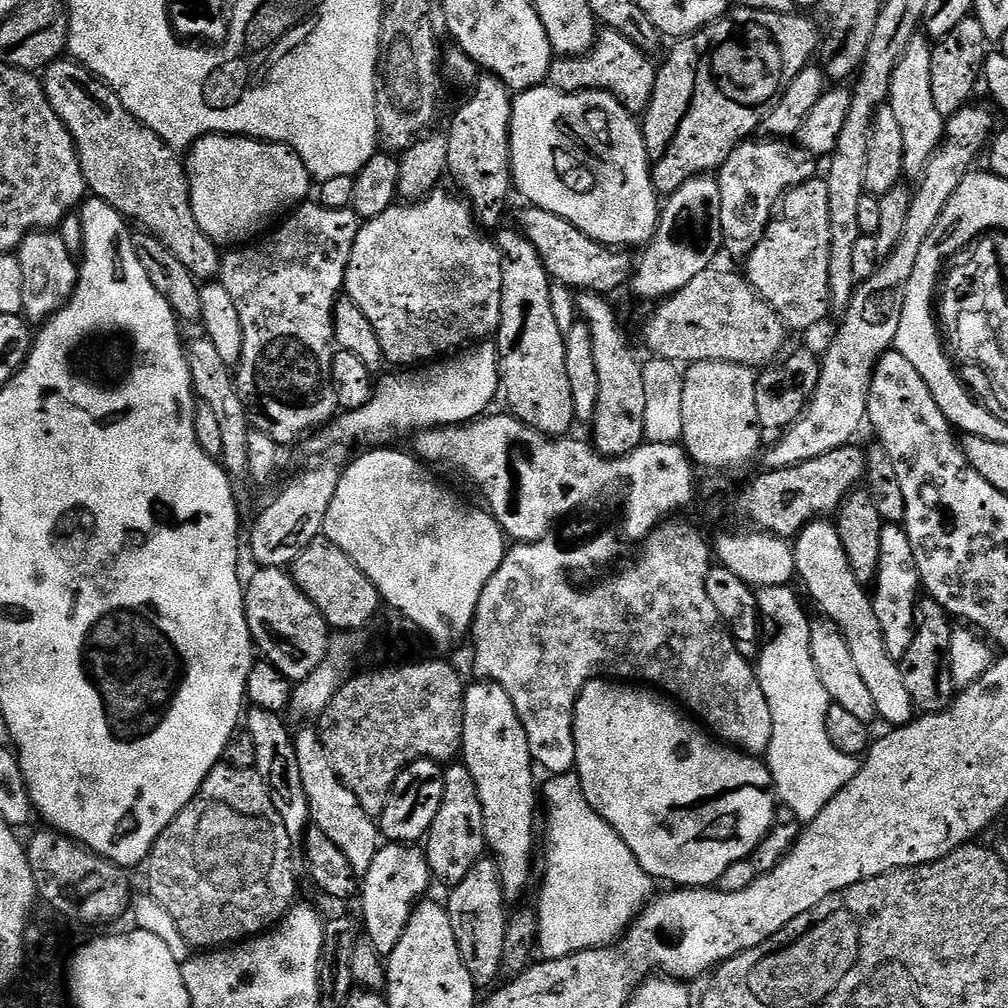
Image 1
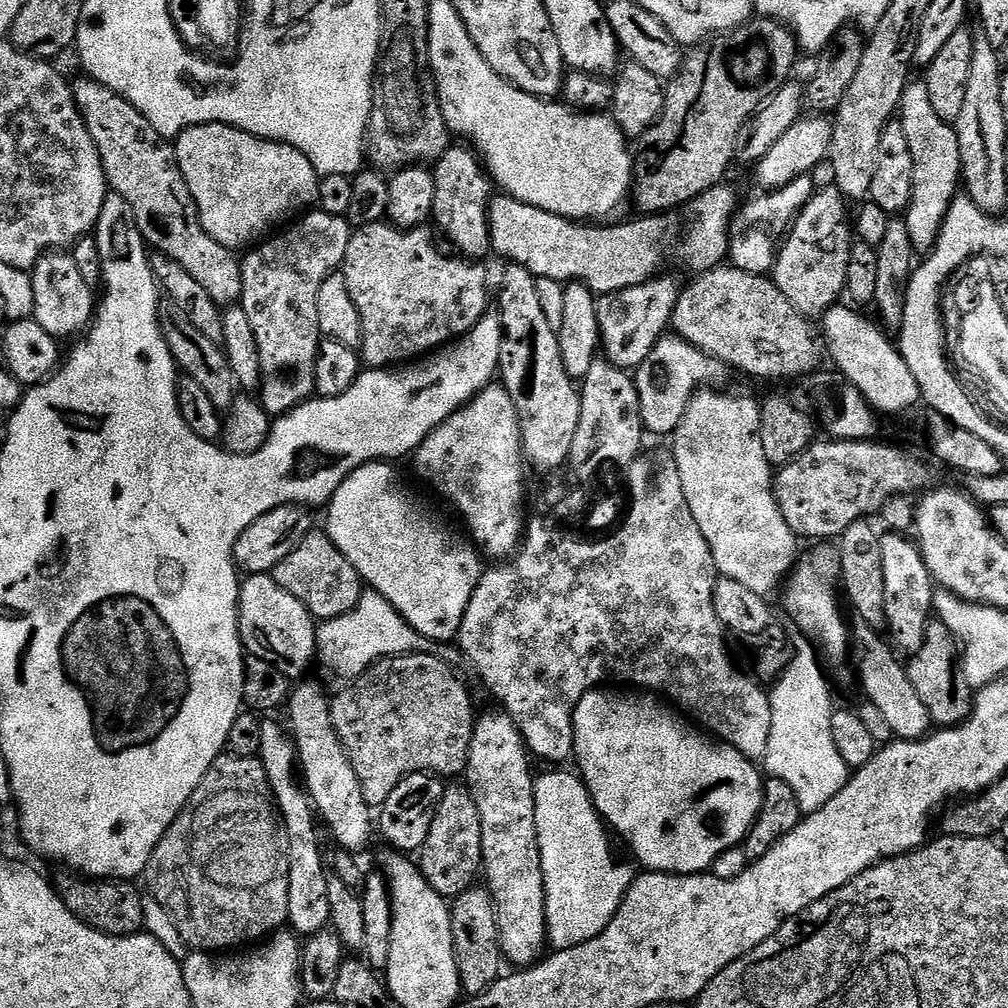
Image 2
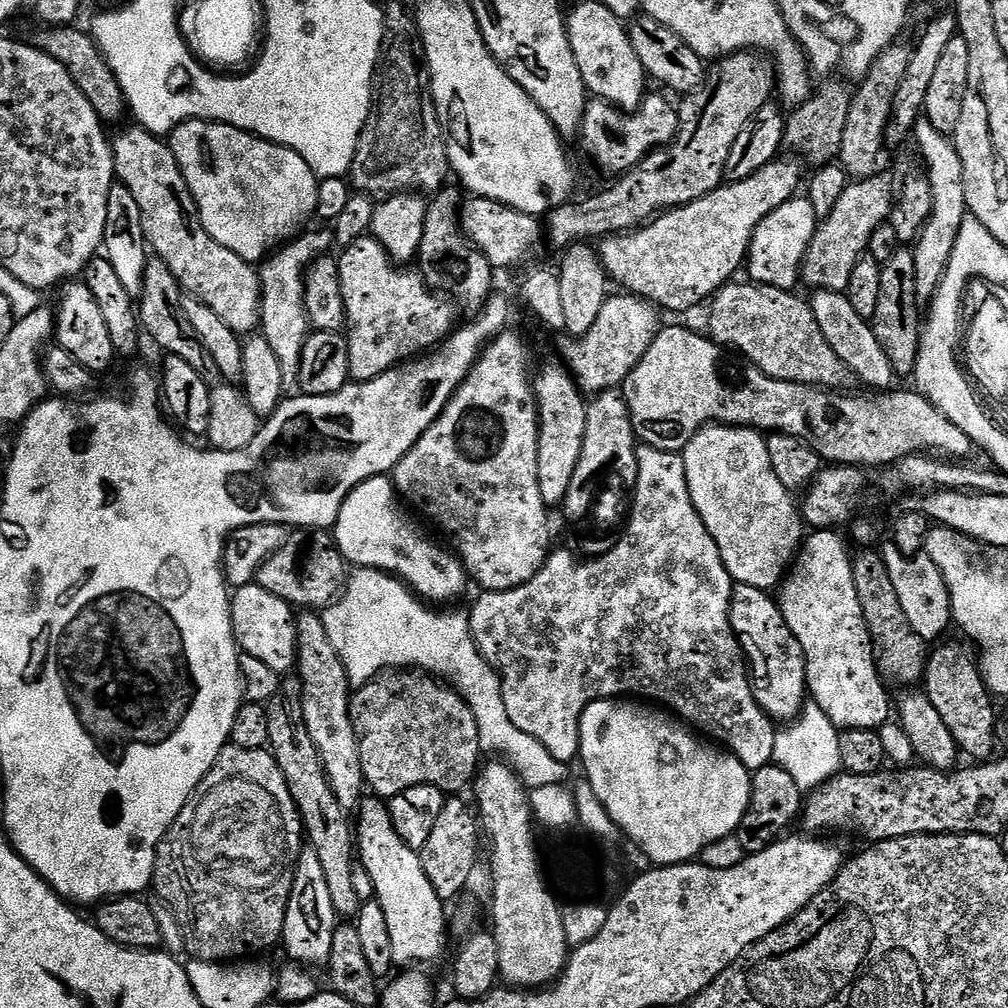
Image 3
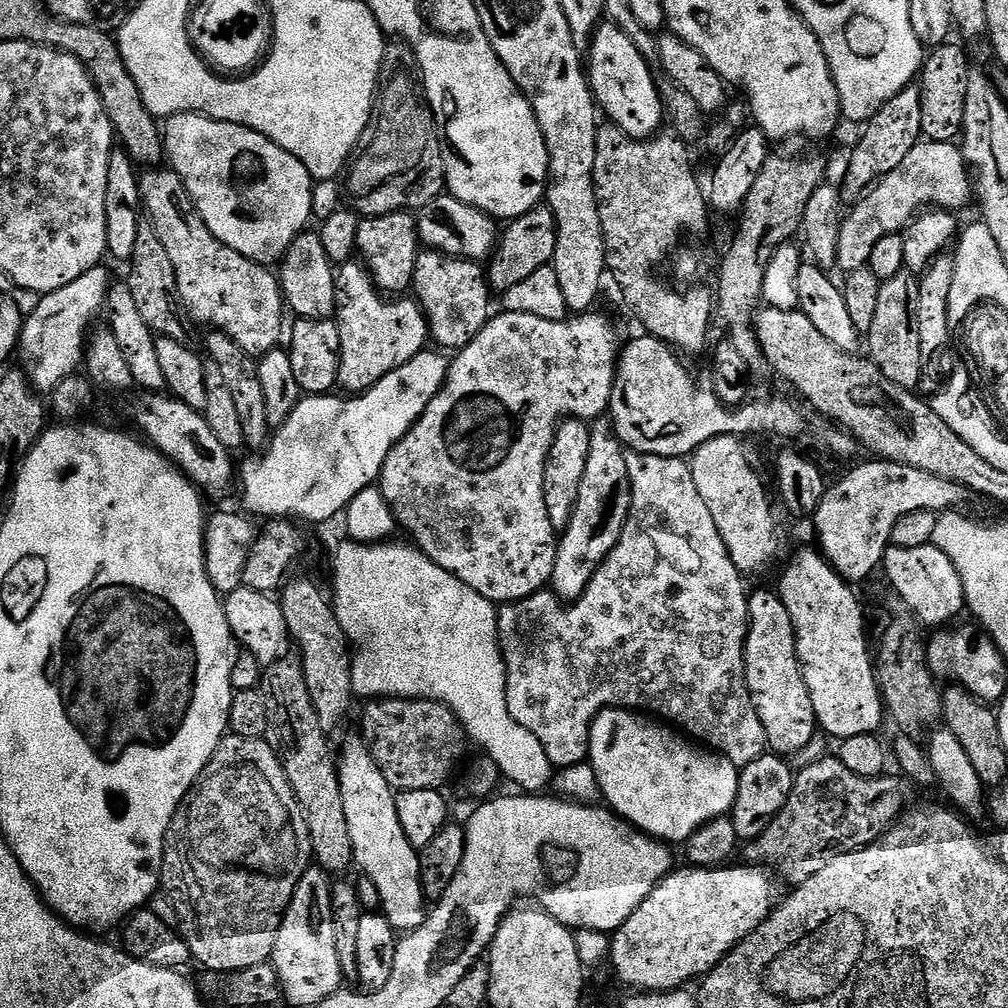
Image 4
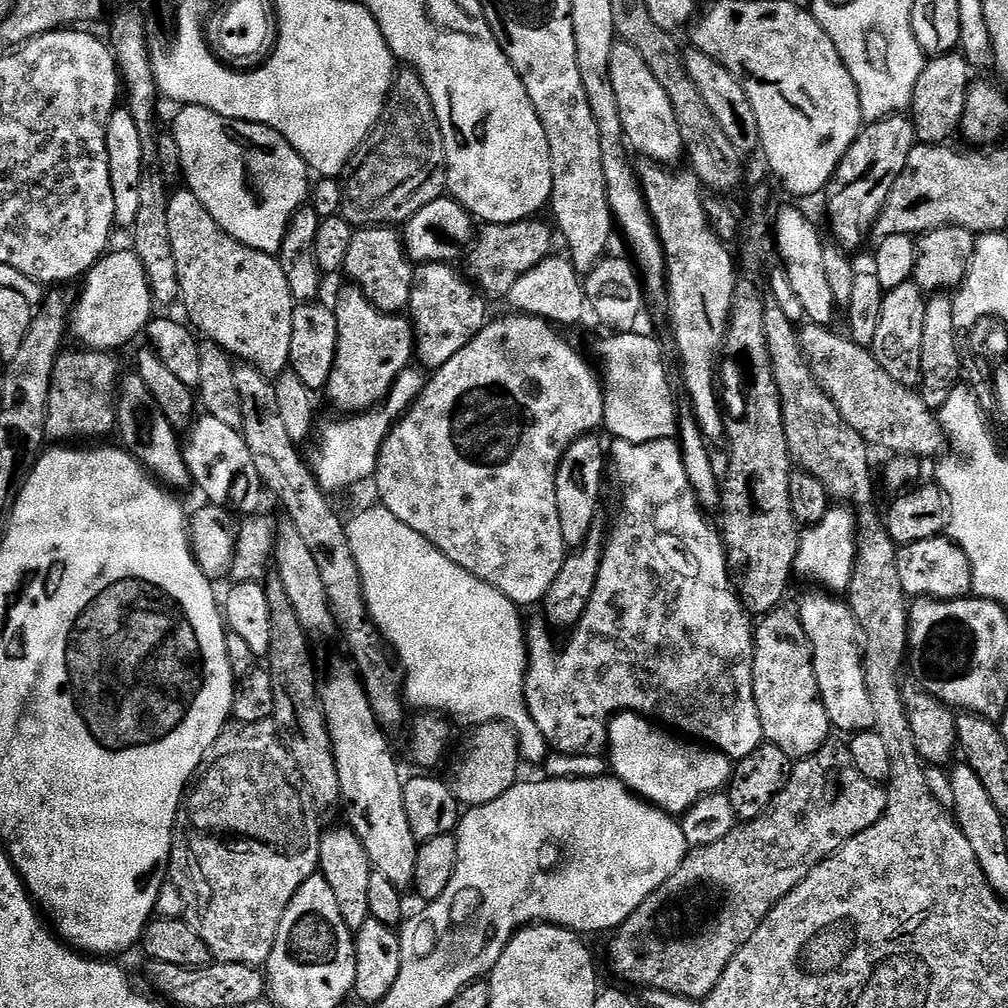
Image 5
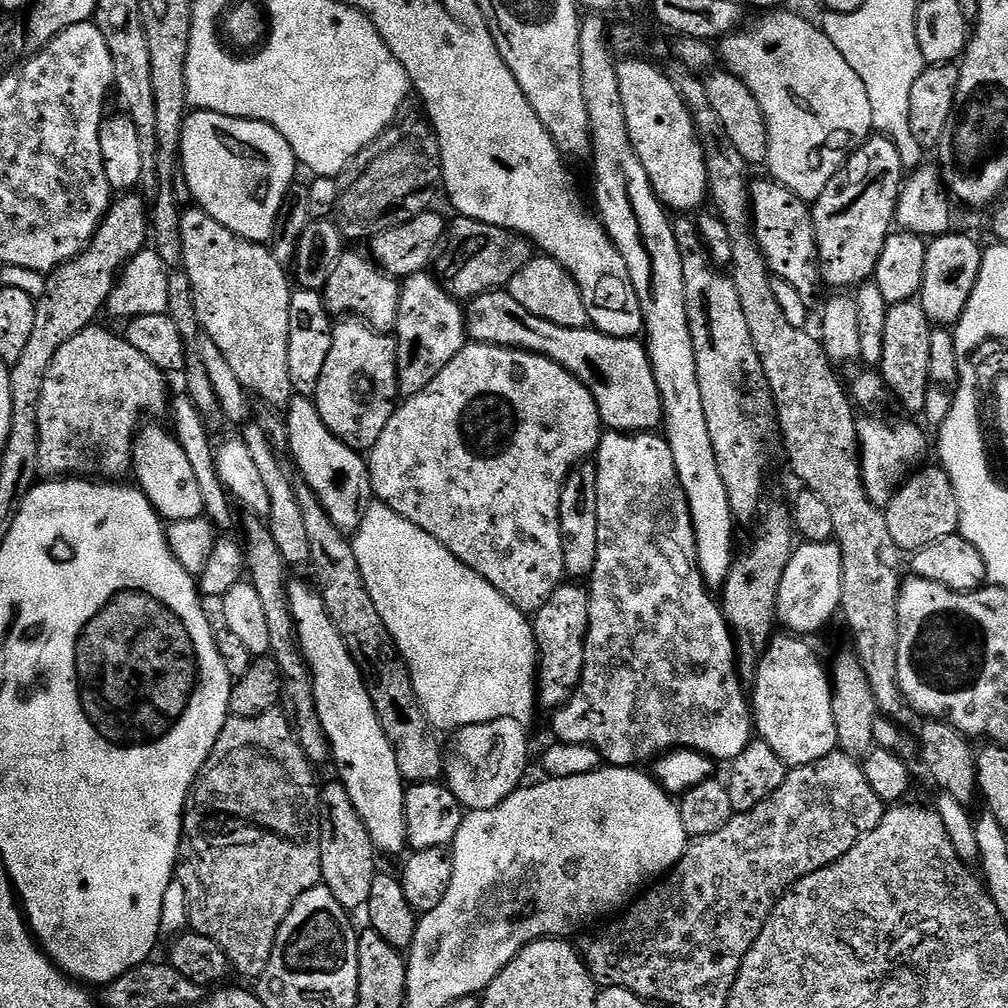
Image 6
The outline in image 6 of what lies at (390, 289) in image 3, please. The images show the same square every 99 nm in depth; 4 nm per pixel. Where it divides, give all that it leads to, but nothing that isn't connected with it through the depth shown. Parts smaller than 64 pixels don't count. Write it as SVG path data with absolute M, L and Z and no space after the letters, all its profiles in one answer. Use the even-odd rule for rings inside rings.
M341 319L333 327L330 355L322 366L314 399L322 422L333 434L356 452L367 453L382 438L386 422L398 407L395 339L376 332L363 320Z

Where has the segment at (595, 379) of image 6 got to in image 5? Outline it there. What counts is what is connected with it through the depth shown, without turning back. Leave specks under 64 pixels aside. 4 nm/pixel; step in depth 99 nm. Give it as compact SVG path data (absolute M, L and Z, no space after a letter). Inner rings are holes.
M620 330L597 342L596 356L600 359L598 372L604 385L603 427L608 428L609 437L635 444L673 439L678 432L676 396L668 381L668 364L664 361L664 352L659 342L652 336L643 336L640 330Z

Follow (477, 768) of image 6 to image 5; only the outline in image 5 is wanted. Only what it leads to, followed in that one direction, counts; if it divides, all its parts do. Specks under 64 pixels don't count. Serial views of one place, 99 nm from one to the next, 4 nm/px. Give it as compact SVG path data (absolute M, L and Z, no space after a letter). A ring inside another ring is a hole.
M478 724L469 732L472 733L457 746L456 753L455 748L451 753L452 765L448 768L446 783L461 806L477 808L486 802L494 802L494 798L502 798L502 794L517 783L516 771L522 765L522 758L516 734L507 724Z

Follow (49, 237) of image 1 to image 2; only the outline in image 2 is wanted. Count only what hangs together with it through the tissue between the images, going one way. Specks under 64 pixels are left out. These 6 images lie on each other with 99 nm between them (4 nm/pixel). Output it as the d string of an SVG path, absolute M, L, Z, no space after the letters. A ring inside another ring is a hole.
M53 250L42 257L30 269L34 286L34 310L31 319L46 330L57 342L64 342L67 336L76 338L92 323L98 303L98 296L93 285L86 283L78 270L71 254L64 250Z

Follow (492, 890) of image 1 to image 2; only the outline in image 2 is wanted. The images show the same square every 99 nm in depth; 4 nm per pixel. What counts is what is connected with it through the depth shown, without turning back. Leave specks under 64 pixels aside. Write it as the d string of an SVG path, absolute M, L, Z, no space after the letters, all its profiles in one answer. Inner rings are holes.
M473 886L462 895L455 897L450 904L452 910L452 937L454 938L454 954L458 962L460 987L465 997L481 996L502 975L502 953L500 951L500 935L498 922L492 905L492 895L487 887Z

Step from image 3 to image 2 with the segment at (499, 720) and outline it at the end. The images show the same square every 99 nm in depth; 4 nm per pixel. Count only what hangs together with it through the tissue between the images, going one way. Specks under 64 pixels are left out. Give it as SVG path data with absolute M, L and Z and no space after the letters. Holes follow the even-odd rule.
M365 590L360 595L358 606L338 618L330 618L323 621L316 630L316 650L319 663L324 663L340 682L351 682L359 678L365 670L377 664L380 660L389 656L407 656L410 652L419 652L425 647L426 641L423 636L417 634L411 626L382 598L382 594Z

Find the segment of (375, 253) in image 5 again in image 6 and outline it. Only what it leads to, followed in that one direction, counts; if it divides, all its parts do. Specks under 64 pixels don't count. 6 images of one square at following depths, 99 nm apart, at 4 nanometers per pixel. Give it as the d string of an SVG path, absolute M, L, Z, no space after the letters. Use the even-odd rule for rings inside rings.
M348 250L338 258L322 289L324 305L333 317L363 320L376 332L395 333L401 285L385 274L375 260L365 253L364 256L360 252Z

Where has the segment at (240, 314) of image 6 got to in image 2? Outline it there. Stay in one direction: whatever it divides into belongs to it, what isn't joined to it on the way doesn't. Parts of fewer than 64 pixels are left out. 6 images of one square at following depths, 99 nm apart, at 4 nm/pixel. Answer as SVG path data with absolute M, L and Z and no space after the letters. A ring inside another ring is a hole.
M83 78L73 83L72 94L84 119L86 130L94 140L94 146L100 155L102 170L108 179L108 187L117 196L121 196L134 210L134 218L138 230L144 236L144 243L149 249L163 252L165 256L174 258L194 282L199 282L206 289L206 294L214 298L214 302L221 306L232 306L239 301L242 294L242 274L240 273L240 260L235 256L233 249L223 248L206 230L200 221L198 206L190 194L190 186L186 186L186 178L182 178L182 170L176 161L175 147L162 135L130 102L123 100L114 90L102 86L91 78Z

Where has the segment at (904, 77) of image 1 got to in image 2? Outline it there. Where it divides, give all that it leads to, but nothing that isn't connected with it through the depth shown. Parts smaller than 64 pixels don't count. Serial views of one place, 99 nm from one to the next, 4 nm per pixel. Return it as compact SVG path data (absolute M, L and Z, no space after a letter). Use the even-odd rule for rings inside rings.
M912 82L905 88L900 99L898 119L902 134L906 134L906 142L910 145L910 158L914 158L912 193L902 218L910 234L913 253L927 254L936 245L940 227L962 188L958 134L953 125L938 118L930 102L930 90L926 90L923 82Z

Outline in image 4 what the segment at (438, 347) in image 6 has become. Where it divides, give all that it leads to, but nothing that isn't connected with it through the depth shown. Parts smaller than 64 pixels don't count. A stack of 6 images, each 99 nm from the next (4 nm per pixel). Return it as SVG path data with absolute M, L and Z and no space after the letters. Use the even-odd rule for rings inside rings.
M435 250L421 251L411 291L428 318L431 339L435 343L437 340L441 349L465 348L474 338L478 338L490 319L488 277L485 269L475 260L461 260L459 256L446 256Z

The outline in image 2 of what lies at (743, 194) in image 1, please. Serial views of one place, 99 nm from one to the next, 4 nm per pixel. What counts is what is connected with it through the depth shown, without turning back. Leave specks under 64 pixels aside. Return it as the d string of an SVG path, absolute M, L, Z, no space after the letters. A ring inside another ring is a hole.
M803 176L794 182L790 182L781 188L773 188L765 191L763 194L756 194L753 200L748 200L739 205L732 214L732 224L728 227L728 255L731 267L738 270L746 270L746 274L754 274L755 276L768 276L771 273L772 265L776 262L777 251L792 223L804 208L810 202L810 198L814 194L811 176Z

